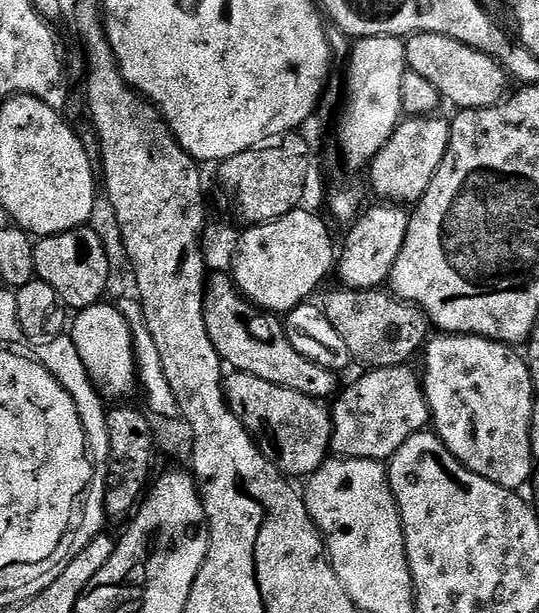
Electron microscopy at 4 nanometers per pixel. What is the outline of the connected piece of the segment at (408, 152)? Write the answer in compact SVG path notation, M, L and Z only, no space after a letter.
M404 118L385 149L379 151L375 160L370 163L371 187L380 195L380 200L396 205L415 205L427 192L437 169L441 169L441 161L445 161L445 153L451 140L450 122L446 118L439 118Z

